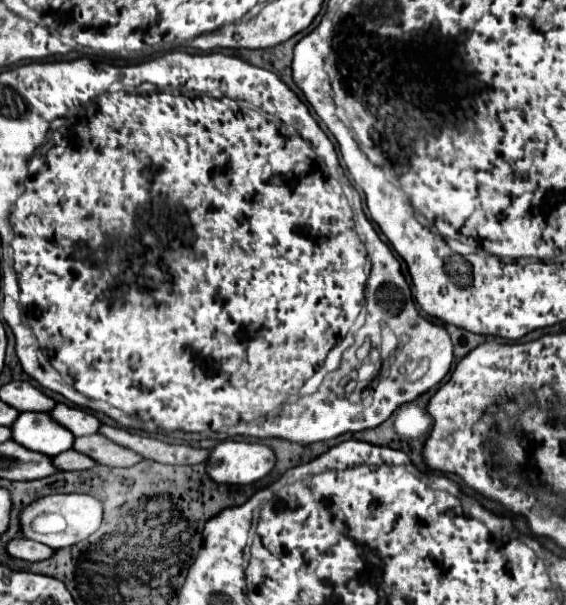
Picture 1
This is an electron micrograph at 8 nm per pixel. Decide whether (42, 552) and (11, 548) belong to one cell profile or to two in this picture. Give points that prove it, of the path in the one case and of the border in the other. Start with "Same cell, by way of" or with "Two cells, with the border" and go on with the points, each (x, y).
Same cell, by way of (27, 553)

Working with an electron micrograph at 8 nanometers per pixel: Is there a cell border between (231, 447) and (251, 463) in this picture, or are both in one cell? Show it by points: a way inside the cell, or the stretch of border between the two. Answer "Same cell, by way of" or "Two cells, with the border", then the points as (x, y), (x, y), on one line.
Same cell, by way of (251, 454)

